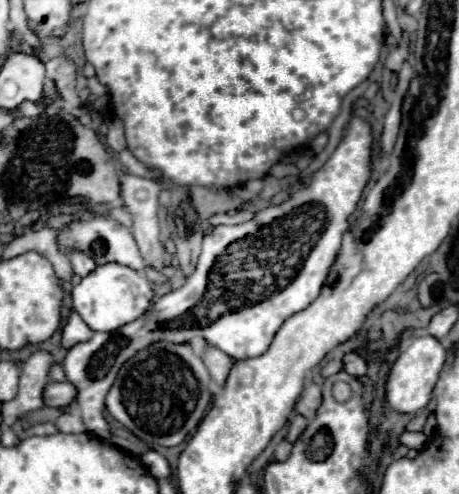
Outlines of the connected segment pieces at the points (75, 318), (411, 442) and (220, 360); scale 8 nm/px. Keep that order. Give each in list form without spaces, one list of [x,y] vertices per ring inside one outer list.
[[[71,312],[65,328],[63,328],[63,348],[71,348],[83,340],[89,340],[93,336],[93,330],[81,320],[77,312]]]
[[[403,432],[399,436],[399,442],[405,444],[407,448],[415,448],[415,450],[421,450],[427,442],[427,436],[423,432]]]
[[[205,344],[205,348],[203,348],[203,362],[205,362],[211,378],[219,386],[223,386],[223,380],[227,380],[227,372],[231,370],[233,360],[225,352],[221,352],[219,348]]]

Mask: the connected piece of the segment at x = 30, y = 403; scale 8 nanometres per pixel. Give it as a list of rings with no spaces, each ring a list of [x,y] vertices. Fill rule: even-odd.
[[[35,352],[29,360],[23,362],[21,378],[19,378],[19,392],[11,402],[3,404],[3,444],[13,446],[17,442],[11,426],[17,422],[19,416],[43,408],[43,386],[49,382],[49,368],[53,364],[53,356],[47,352]]]

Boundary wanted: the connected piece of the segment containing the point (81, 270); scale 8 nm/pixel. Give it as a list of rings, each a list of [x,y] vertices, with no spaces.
[[[71,252],[69,258],[71,258],[73,272],[79,274],[79,276],[87,276],[97,268],[97,264],[89,256],[83,256],[83,252]]]

